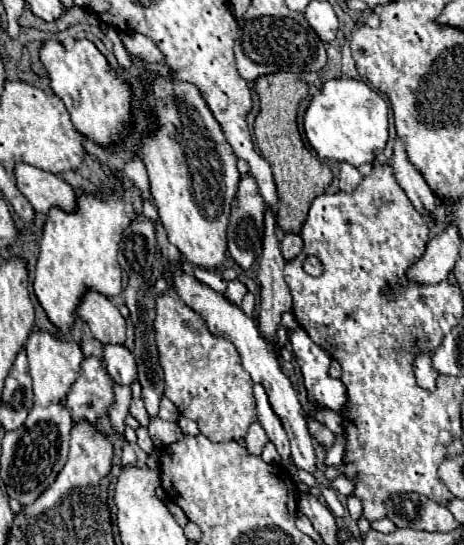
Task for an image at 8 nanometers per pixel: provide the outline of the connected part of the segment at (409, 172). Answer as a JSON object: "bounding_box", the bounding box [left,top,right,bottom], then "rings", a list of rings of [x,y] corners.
{"bounding_box":[391,138,437,214],"rings":[[[401,138],[395,140],[393,146],[393,158],[391,158],[391,168],[395,172],[395,180],[397,184],[405,190],[407,198],[413,202],[413,206],[425,214],[425,212],[433,212],[433,208],[437,206],[437,196],[433,194],[433,190],[427,186],[427,182],[423,180],[423,176],[417,172],[417,168],[413,168],[407,152],[405,152],[405,144]]]}

